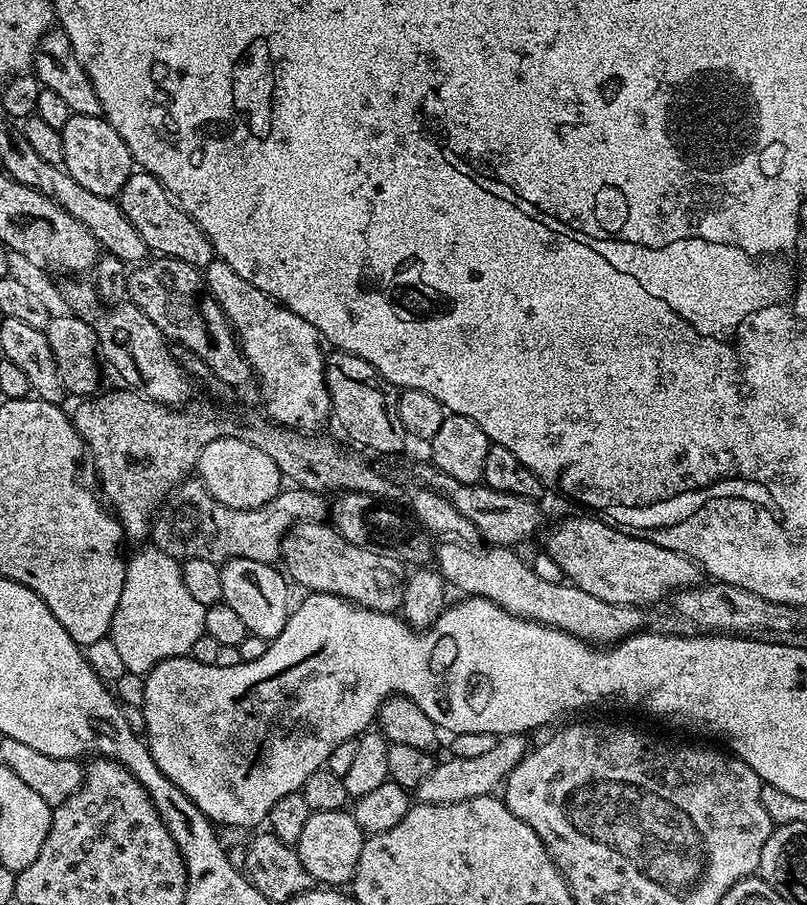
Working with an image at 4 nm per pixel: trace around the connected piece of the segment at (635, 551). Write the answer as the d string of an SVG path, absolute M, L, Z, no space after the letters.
M592 514L560 520L548 532L546 554L562 566L565 577L577 588L611 604L645 606L667 601L672 593L691 588L702 580L695 560L666 550L639 534L621 530Z

